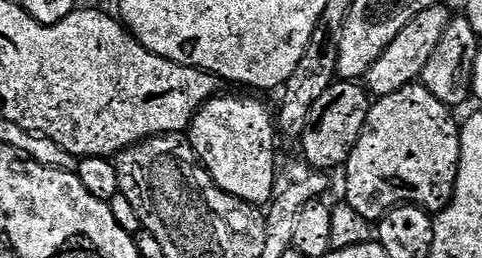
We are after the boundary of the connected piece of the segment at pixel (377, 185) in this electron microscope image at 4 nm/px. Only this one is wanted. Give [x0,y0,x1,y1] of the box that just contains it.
[344,85,460,221]

